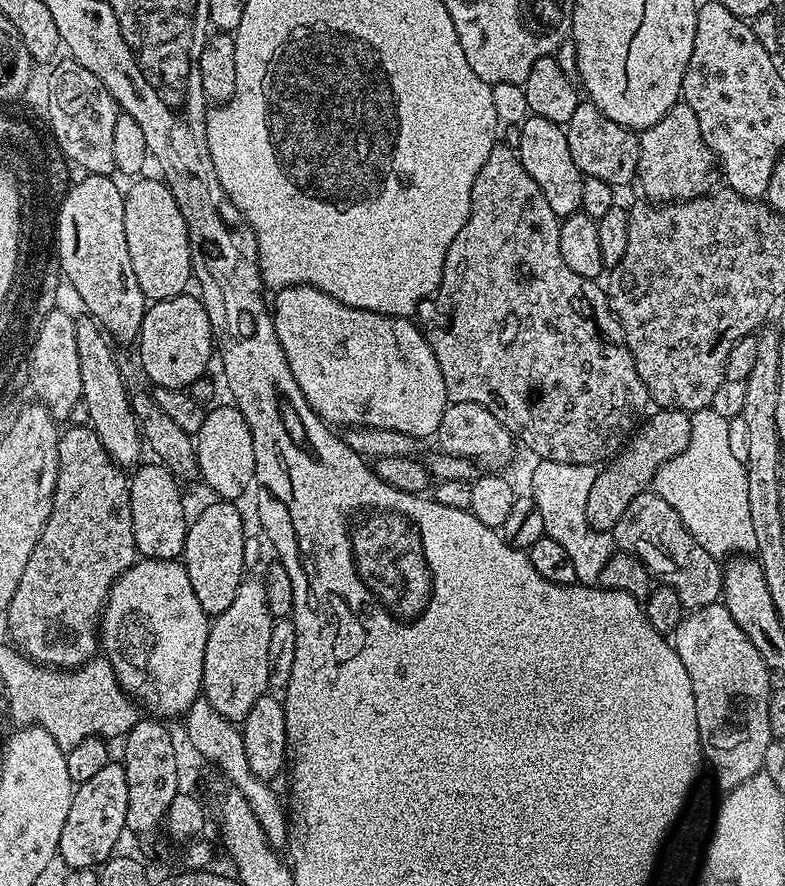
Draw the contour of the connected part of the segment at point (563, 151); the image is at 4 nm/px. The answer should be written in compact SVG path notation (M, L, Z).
M529 115L520 124L522 142L518 149L522 166L526 166L526 174L538 182L538 190L546 194L546 202L550 210L558 217L573 216L580 211L582 202L582 173L570 154L570 142L568 133L563 127L550 122L541 116Z

